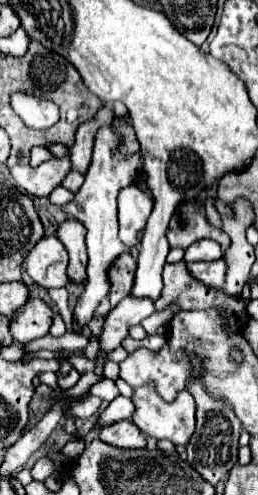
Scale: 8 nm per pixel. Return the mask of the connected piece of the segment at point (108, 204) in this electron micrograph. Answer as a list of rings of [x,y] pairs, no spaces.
[[[113,123],[101,127],[95,135],[93,145],[93,159],[85,175],[85,183],[77,191],[75,199],[61,207],[61,211],[67,217],[73,217],[81,221],[87,229],[87,249],[89,249],[89,265],[87,265],[87,283],[85,291],[77,301],[75,307],[75,329],[81,329],[89,323],[93,317],[95,307],[103,297],[109,293],[109,281],[107,281],[107,269],[111,261],[125,251],[125,245],[121,245],[121,239],[117,235],[117,195],[119,189],[131,185],[135,177],[141,177],[141,153],[133,153],[133,157],[117,157],[117,145],[121,145],[121,137],[117,137],[117,131],[113,129]]]

